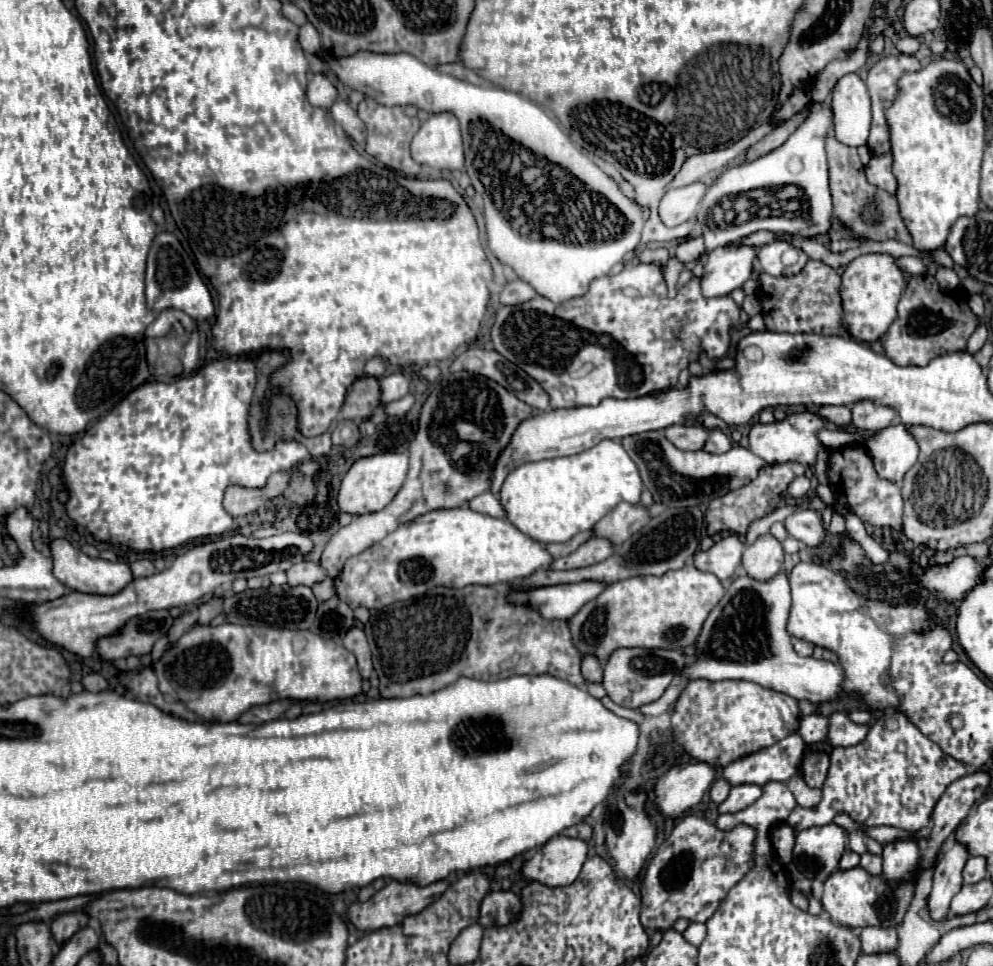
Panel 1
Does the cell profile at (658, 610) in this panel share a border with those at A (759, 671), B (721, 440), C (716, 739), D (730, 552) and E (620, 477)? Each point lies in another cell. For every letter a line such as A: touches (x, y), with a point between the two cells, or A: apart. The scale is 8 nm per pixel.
A: touches (708, 615)
B: apart
C: apart
D: touches (707, 572)
E: apart

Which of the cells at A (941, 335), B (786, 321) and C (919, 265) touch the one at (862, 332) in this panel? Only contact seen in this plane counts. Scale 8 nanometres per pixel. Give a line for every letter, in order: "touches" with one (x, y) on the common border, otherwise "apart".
A: touches (896, 312)
B: touches (843, 307)
C: touches (899, 266)

